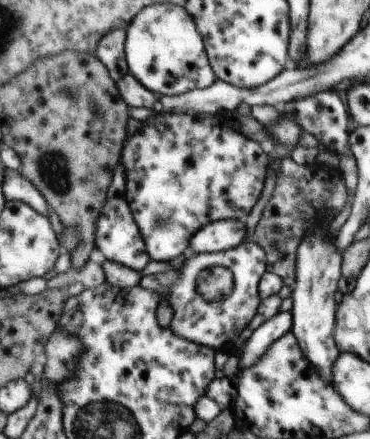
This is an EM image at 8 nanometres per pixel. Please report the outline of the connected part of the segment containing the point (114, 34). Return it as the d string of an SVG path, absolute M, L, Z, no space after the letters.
M113 29L98 42L95 57L106 67L114 82L129 72L125 61L125 30Z

